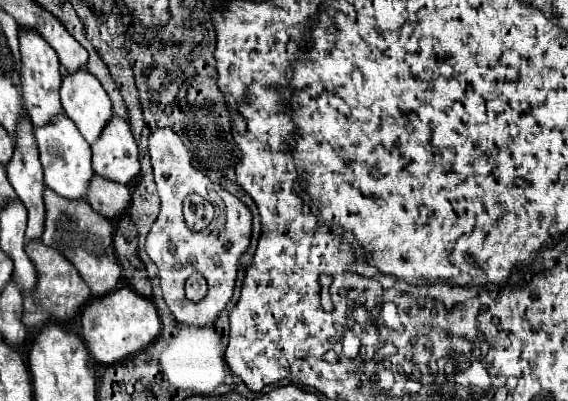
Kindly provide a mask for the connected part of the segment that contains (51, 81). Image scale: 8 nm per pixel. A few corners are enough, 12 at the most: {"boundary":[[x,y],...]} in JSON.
{"boundary":[[18,29],[22,99],[34,127],[62,113],[56,51]]}

